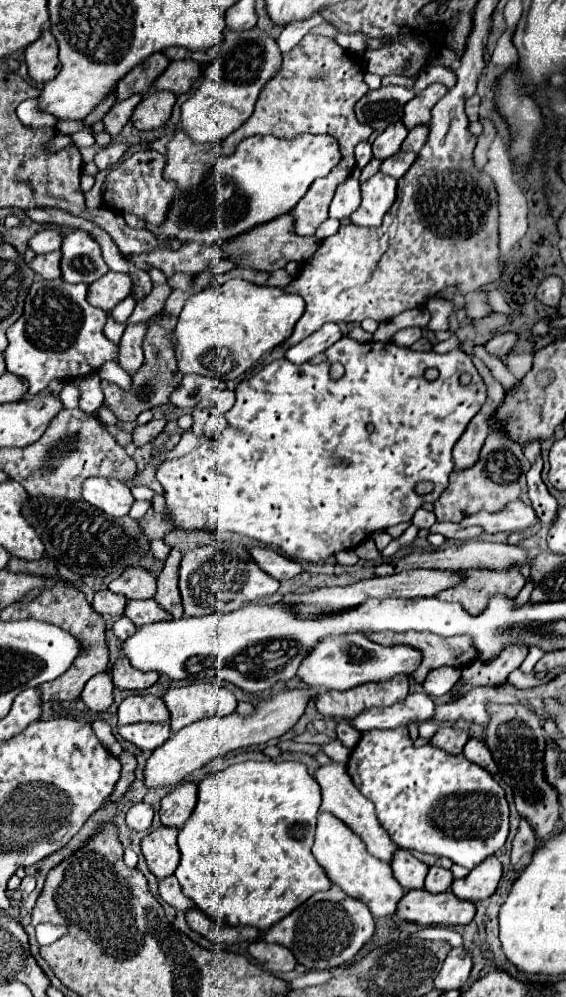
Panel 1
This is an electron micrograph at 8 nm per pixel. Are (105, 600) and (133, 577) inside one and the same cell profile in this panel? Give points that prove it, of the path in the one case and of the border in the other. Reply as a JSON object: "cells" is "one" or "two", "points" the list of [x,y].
{"cells":"two","points":[[108,588],[108,590],[111,590],[116,594],[123,594],[124,596],[126,596],[126,598],[128,598],[129,601]]}

